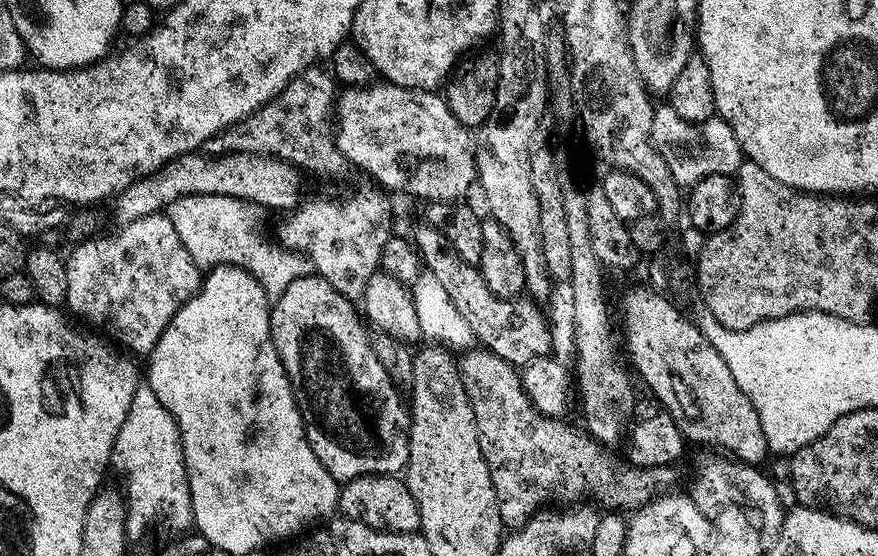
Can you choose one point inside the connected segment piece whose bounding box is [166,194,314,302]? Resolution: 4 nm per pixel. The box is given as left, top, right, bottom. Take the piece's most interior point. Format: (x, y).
(216, 230)

